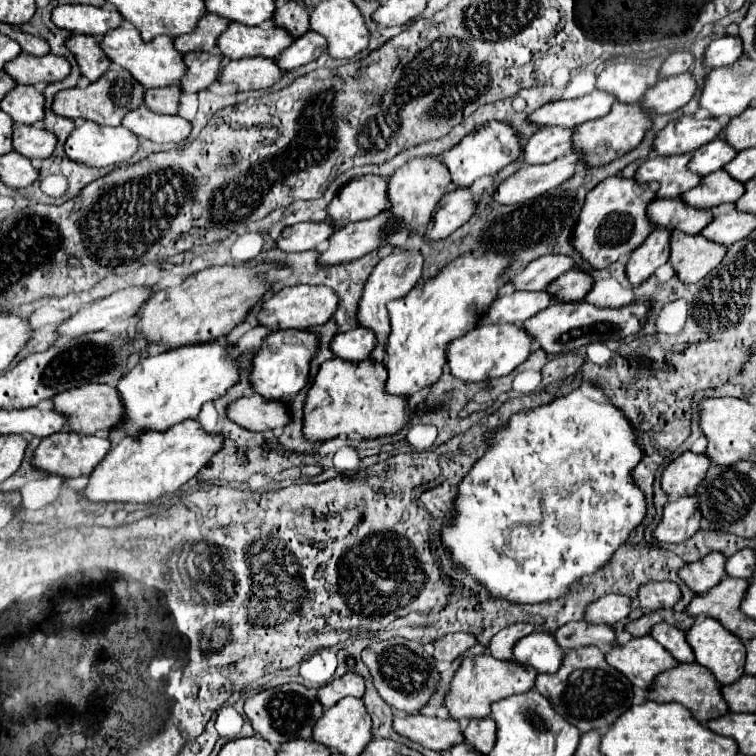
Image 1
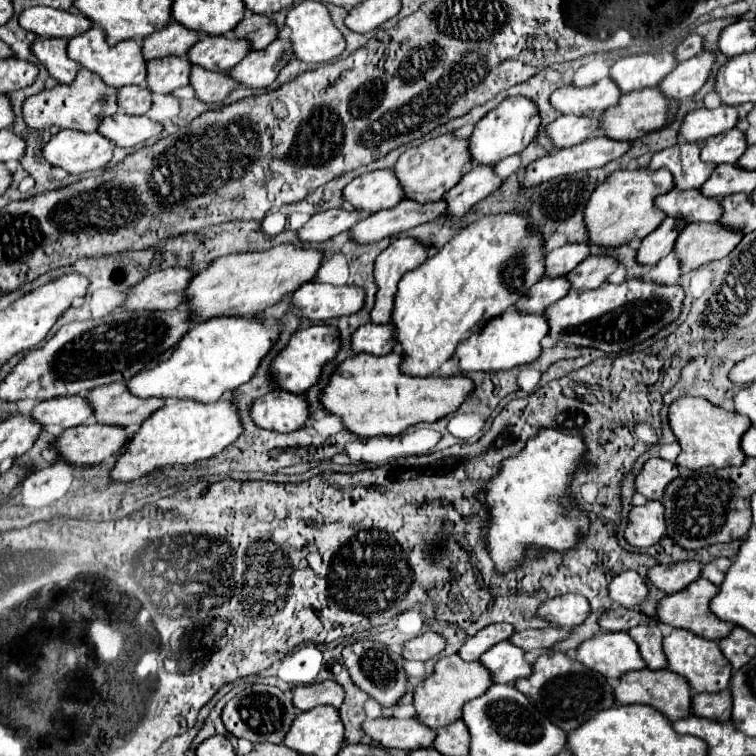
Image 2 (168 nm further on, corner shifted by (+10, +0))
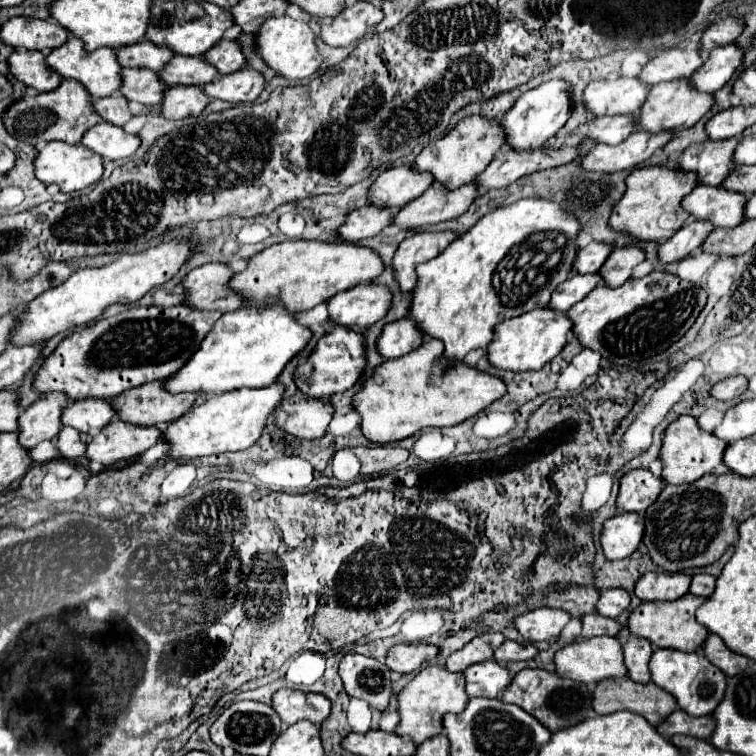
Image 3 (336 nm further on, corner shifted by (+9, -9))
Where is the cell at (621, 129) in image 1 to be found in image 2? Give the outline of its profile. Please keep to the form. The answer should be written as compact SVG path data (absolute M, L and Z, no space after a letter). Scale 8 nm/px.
M644 88L644 90L636 90L636 92L628 92L620 96L620 102L612 108L608 108L602 118L600 118L600 134L608 136L610 140L626 140L626 142L634 142L644 138L646 134L660 130L662 126L672 122L672 116L676 114L678 104L676 102L668 102L668 98L664 98L660 94L658 88Z

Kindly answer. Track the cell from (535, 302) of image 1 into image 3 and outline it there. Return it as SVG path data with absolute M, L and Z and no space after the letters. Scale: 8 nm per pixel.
M573 273L573 277L569 277L569 281L565 281L563 285L559 285L553 293L553 301L549 303L551 309L561 309L561 311L569 311L575 303L579 303L581 299L585 299L597 285L601 283L601 275L599 273Z

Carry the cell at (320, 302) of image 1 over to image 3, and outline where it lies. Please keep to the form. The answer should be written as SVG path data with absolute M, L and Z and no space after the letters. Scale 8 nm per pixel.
M357 285L329 299L329 319L351 329L371 327L387 315L387 311L391 309L391 301L393 293L385 285Z

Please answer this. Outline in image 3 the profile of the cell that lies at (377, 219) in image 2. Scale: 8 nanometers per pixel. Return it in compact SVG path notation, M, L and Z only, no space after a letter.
M433 181L431 187L421 197L407 203L395 215L395 223L409 231L415 231L425 225L435 225L463 215L477 197L479 187L475 181L459 189L447 189L439 181Z

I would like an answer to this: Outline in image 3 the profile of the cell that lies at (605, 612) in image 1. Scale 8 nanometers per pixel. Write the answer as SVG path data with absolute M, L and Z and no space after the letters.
M539 607L527 611L525 615L517 615L513 619L513 627L527 641L545 641L549 637L557 637L569 619L569 613L565 613L563 609Z

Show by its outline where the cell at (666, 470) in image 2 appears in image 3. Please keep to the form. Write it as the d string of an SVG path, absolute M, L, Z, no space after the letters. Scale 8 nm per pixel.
M633 469L621 477L621 489L617 497L617 507L621 511L645 513L657 493L661 493L661 477L655 477L649 469Z

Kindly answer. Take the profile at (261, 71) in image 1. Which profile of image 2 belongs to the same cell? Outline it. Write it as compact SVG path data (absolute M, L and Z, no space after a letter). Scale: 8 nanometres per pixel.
M202 66L192 68L190 84L196 90L196 96L202 102L222 102L230 92L234 92L240 84L228 72L212 72Z

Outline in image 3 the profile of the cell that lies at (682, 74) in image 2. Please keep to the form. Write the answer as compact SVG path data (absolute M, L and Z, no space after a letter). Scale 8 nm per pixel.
M723 45L715 47L705 61L701 69L697 69L695 75L691 75L691 81L695 87L707 93L715 93L721 89L741 67L743 63L743 51L737 45Z

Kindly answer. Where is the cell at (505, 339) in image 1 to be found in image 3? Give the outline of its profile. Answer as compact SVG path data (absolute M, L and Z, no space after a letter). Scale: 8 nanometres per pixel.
M551 307L535 309L529 313L523 313L521 317L503 321L497 327L497 337L487 347L487 357L491 365L497 369L509 369L509 371L541 369L545 363L549 363L553 357L557 357L563 351L571 329L573 329L573 323L567 317L567 313L555 311Z

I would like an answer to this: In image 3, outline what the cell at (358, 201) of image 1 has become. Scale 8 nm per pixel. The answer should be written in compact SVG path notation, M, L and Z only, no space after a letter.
M399 165L385 169L371 185L369 199L381 207L393 207L399 211L403 205L425 193L433 183L431 173L417 171L413 165Z

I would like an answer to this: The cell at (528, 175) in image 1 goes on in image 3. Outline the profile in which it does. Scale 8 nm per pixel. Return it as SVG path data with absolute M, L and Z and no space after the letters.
M635 131L621 145L605 145L599 143L593 151L583 159L583 169L615 173L621 169L629 169L647 161L657 149L663 149L675 137L673 131Z

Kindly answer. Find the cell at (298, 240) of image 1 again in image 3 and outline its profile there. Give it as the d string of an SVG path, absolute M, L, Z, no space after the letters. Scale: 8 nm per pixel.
M365 205L347 215L345 225L339 227L339 235L343 241L357 243L365 237L379 235L385 227L393 223L393 217L395 217L395 211L391 207Z

